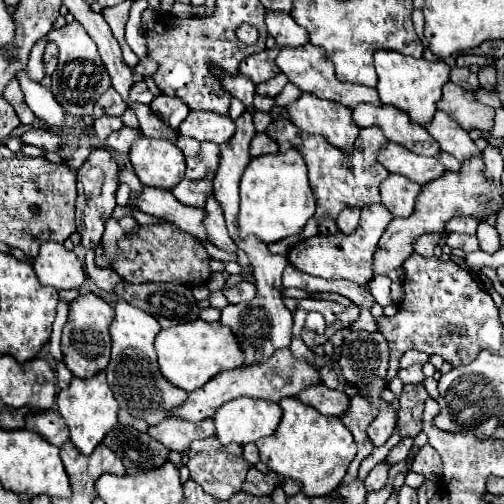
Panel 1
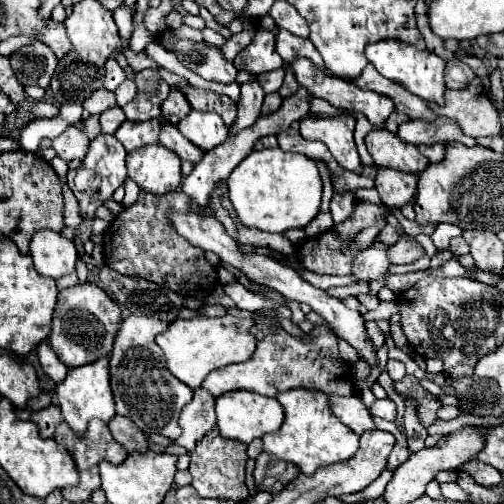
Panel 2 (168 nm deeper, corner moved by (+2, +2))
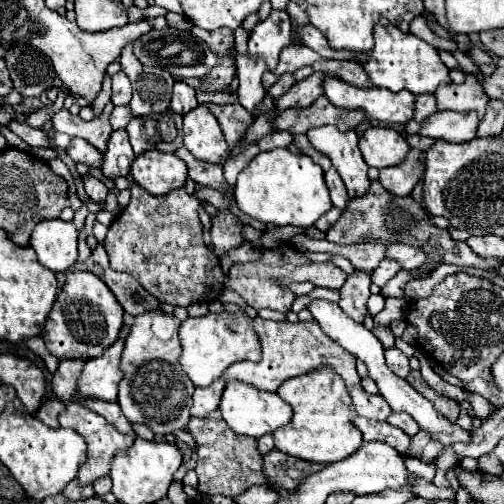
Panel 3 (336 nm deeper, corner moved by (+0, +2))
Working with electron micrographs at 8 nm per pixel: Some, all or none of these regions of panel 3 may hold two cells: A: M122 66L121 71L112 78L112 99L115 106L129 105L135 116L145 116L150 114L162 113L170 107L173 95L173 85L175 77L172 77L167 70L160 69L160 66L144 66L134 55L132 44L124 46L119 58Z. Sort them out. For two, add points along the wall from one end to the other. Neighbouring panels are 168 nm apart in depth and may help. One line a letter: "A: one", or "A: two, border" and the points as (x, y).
A: two, border (121, 71), (130, 81), (131, 96), (129, 104)

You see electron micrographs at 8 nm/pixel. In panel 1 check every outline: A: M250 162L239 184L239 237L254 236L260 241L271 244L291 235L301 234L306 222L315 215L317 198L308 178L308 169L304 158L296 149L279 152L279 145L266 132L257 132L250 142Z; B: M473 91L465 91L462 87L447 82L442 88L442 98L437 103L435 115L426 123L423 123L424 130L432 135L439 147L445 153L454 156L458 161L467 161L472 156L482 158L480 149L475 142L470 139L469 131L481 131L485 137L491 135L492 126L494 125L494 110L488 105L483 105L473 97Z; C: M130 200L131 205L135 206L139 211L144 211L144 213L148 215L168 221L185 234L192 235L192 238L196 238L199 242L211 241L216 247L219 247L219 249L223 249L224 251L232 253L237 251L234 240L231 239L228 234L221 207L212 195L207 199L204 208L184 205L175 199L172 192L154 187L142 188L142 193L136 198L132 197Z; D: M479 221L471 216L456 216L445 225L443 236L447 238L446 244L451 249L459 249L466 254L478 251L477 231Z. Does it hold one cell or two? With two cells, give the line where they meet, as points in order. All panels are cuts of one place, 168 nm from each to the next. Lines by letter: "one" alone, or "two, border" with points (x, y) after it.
A: two, border (279, 152), (259, 154), (251, 157)
B: two, border (437, 110), (444, 110), (467, 132)
C: two, border (204, 208), (206, 215), (203, 225), (209, 240)
D: two, border (474, 235), (450, 232), (445, 236)

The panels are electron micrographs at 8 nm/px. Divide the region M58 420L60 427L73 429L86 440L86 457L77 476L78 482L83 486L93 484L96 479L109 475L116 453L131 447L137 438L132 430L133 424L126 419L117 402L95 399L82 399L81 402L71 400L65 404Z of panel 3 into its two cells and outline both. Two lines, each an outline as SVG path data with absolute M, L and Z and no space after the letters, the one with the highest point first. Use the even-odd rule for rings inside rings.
M82 399L81 401L88 409L98 413L104 417L113 427L116 427L121 433L135 435L132 430L133 424L126 419L124 413L121 412L117 402L101 401L95 399Z
M71 400L71 402L67 402L64 410L58 415L58 420L60 427L73 429L73 431L77 431L86 440L86 457L83 464L81 464L77 476L78 482L83 486L85 484L93 484L96 479L109 475L111 463L116 453L131 447L137 438L137 436L132 434L121 433L116 427L113 427L106 421L104 417L88 409L79 401Z

